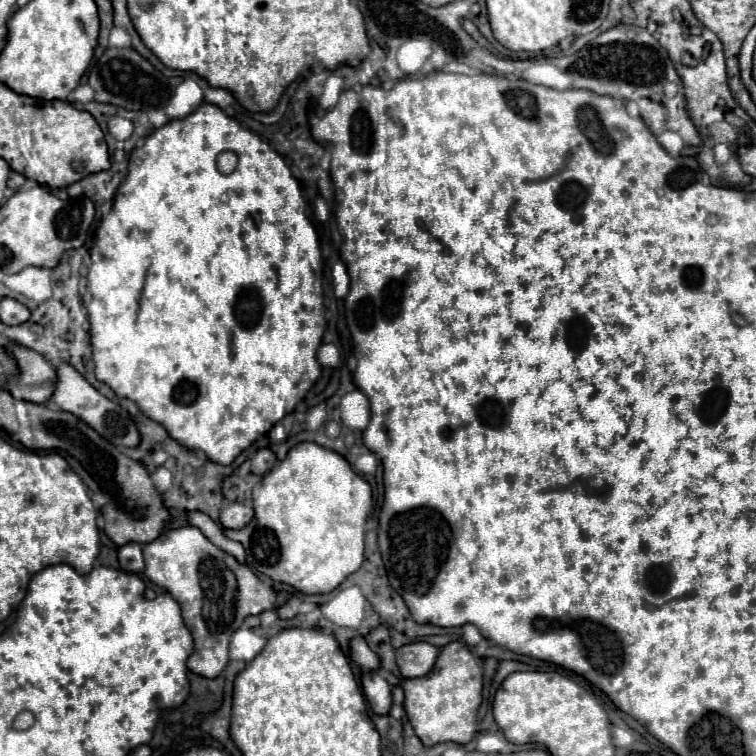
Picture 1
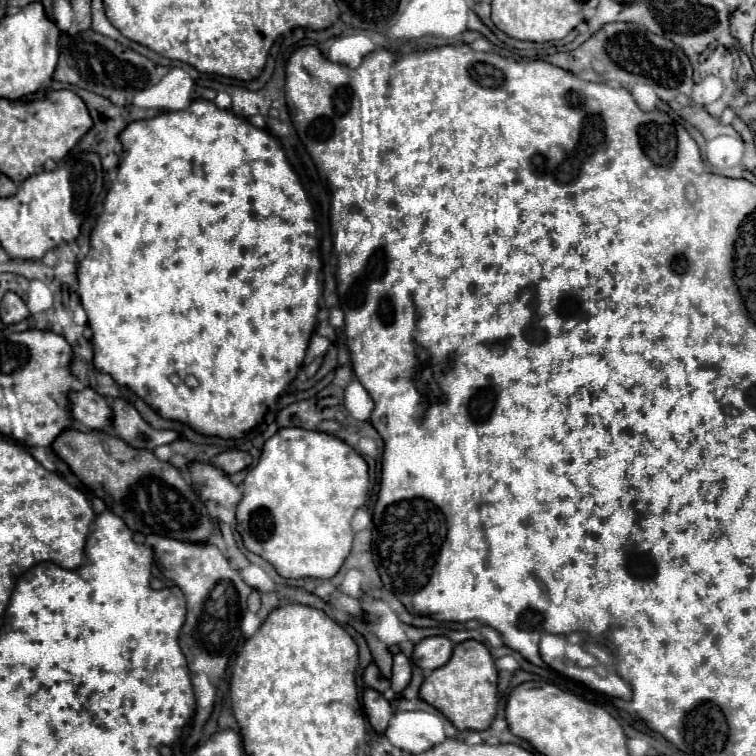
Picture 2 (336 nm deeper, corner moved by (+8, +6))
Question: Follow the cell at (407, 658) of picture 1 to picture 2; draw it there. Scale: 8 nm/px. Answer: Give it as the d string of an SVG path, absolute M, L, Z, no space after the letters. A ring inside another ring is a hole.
M426 637L414 647L412 661L424 671L432 671L442 667L450 659L452 649L454 643L446 637Z

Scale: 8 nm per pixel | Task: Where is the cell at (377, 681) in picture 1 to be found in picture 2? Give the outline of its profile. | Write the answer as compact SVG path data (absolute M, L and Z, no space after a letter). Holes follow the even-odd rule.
M366 689L362 695L362 703L364 703L364 711L366 711L370 725L376 729L376 733L384 733L384 729L388 727L388 721L392 717L390 703L376 689Z

